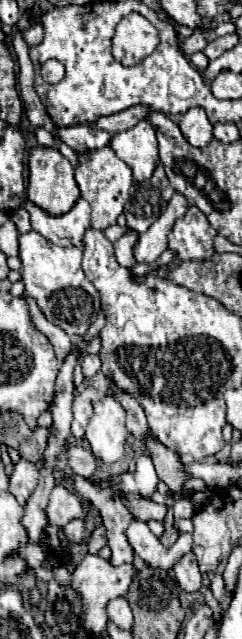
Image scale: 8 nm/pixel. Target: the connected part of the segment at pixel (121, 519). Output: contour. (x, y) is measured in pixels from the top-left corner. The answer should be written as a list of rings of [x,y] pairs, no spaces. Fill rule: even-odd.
[[[74,472],[70,474],[70,480],[72,480],[74,490],[82,498],[90,500],[100,510],[100,516],[104,520],[104,528],[108,532],[108,546],[112,548],[110,562],[114,566],[120,566],[124,562],[132,562],[134,550],[128,544],[124,530],[128,528],[128,524],[132,522],[134,516],[122,504],[120,494],[116,494],[114,490],[98,490],[98,488],[92,486],[92,482],[88,482],[86,478],[82,478],[82,476],[74,474]]]

